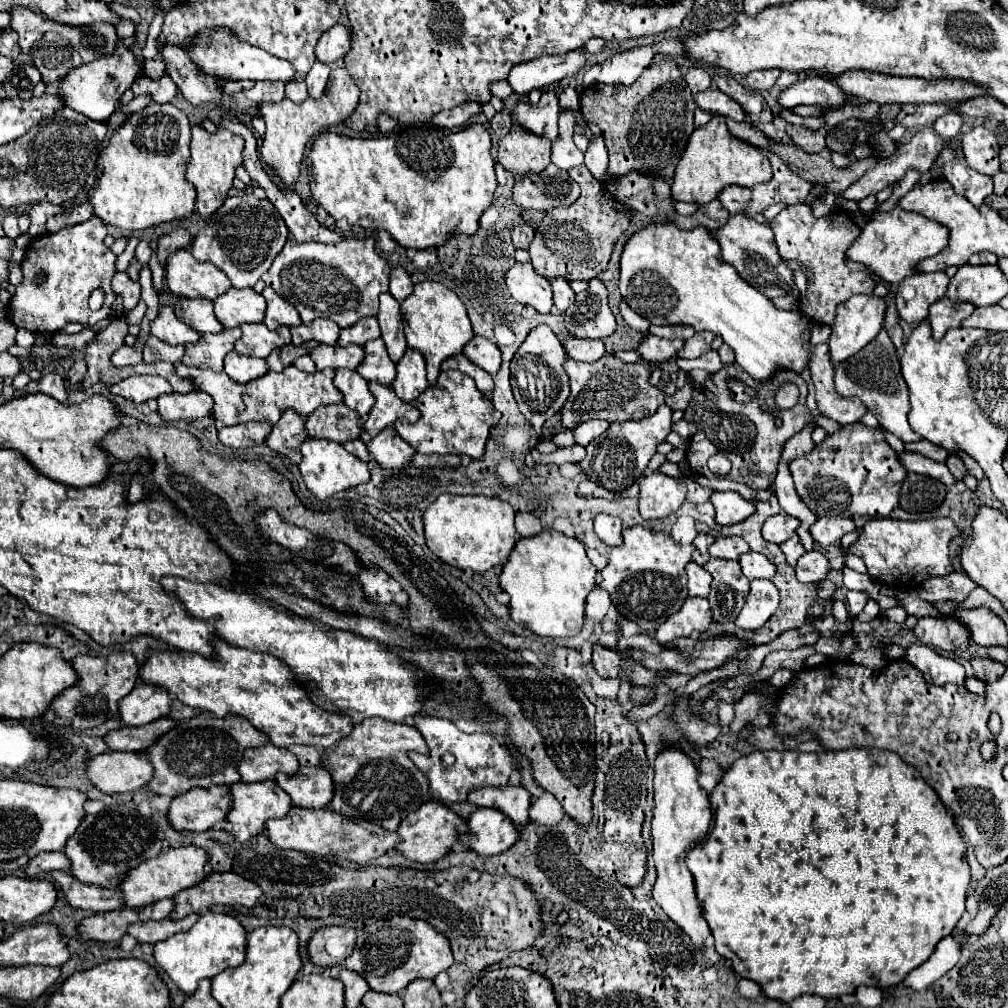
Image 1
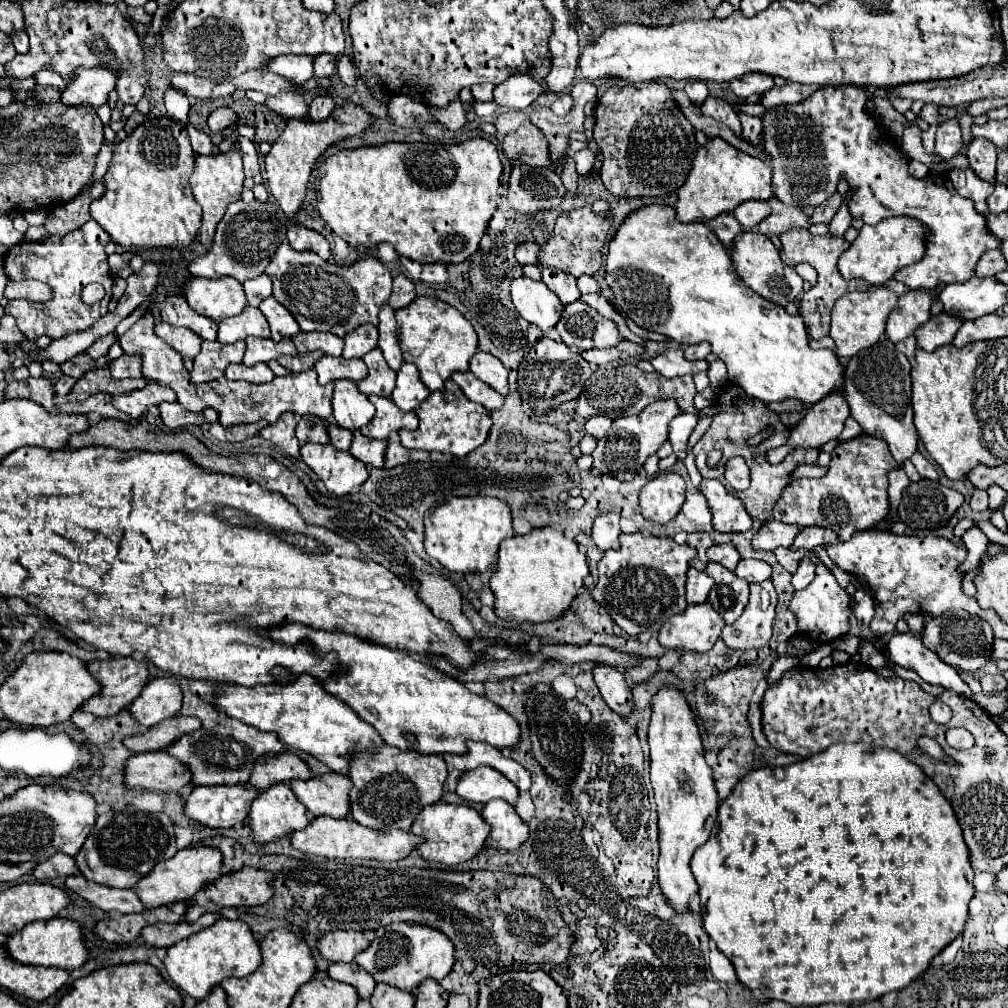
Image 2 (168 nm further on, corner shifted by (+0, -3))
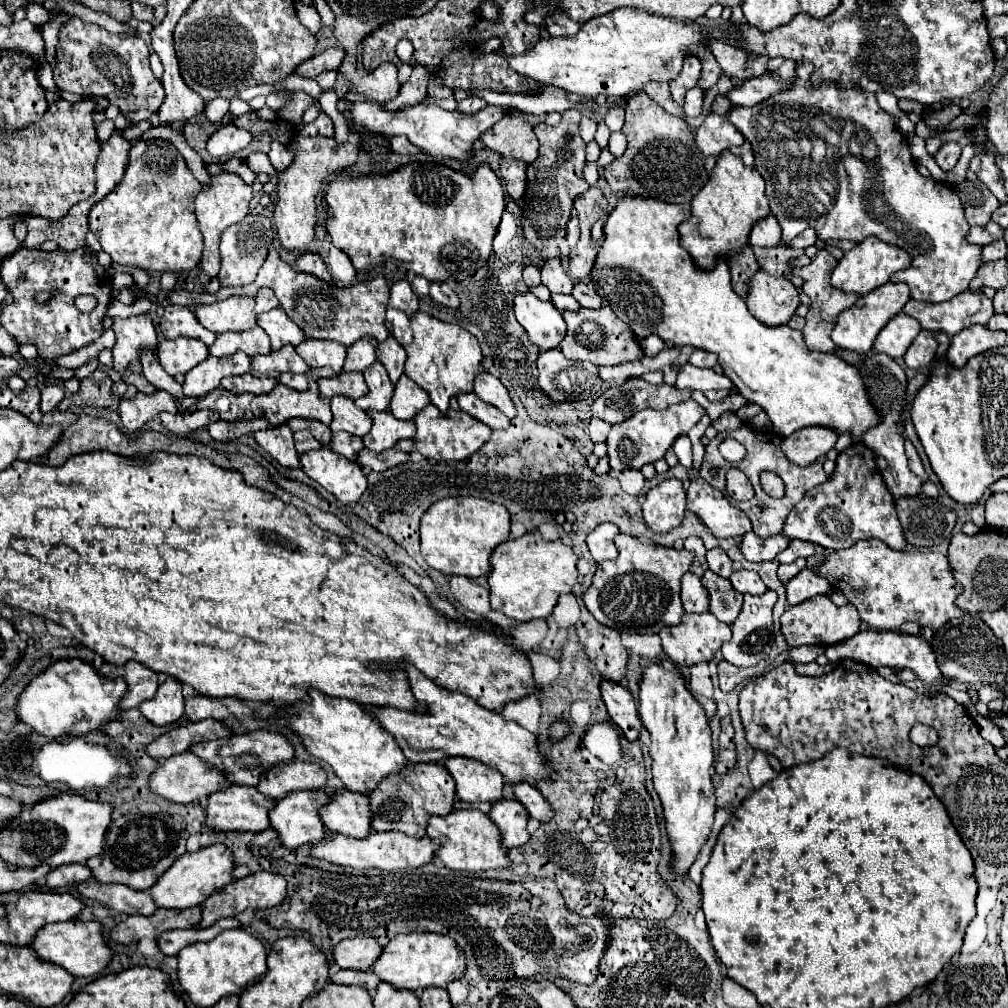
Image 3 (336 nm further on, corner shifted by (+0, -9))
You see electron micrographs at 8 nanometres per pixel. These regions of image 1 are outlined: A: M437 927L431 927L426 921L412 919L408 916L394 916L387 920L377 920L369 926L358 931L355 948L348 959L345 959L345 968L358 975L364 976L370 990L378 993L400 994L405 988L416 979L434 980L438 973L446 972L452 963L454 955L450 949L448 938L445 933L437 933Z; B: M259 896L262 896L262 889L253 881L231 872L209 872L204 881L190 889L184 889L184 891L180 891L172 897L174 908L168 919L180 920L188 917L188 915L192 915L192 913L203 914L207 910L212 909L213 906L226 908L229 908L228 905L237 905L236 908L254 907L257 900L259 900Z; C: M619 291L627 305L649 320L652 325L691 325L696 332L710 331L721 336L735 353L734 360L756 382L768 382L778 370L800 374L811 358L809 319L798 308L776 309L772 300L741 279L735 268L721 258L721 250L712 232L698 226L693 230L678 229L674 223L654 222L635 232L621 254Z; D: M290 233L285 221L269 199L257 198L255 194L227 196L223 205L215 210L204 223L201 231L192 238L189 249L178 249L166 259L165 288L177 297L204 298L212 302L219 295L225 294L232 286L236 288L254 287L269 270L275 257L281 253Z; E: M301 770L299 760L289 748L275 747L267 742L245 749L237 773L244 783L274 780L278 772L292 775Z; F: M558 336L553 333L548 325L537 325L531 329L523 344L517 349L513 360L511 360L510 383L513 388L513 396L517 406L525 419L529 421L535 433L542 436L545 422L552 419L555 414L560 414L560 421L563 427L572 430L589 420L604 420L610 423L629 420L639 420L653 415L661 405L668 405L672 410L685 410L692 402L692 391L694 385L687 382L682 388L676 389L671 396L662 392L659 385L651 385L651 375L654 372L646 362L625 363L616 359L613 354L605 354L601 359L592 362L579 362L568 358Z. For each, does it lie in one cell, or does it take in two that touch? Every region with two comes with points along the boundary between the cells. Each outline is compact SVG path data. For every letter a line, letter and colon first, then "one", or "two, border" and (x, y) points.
A: one
B: one
C: one
D: two, border (189, 249), (189, 252), (198, 260), (208, 261), (216, 266), (230, 281), (231, 286)
E: one
F: two, border (568, 358), (563, 362), (563, 370), (568, 378), (569, 392), (559, 409), (560, 413)

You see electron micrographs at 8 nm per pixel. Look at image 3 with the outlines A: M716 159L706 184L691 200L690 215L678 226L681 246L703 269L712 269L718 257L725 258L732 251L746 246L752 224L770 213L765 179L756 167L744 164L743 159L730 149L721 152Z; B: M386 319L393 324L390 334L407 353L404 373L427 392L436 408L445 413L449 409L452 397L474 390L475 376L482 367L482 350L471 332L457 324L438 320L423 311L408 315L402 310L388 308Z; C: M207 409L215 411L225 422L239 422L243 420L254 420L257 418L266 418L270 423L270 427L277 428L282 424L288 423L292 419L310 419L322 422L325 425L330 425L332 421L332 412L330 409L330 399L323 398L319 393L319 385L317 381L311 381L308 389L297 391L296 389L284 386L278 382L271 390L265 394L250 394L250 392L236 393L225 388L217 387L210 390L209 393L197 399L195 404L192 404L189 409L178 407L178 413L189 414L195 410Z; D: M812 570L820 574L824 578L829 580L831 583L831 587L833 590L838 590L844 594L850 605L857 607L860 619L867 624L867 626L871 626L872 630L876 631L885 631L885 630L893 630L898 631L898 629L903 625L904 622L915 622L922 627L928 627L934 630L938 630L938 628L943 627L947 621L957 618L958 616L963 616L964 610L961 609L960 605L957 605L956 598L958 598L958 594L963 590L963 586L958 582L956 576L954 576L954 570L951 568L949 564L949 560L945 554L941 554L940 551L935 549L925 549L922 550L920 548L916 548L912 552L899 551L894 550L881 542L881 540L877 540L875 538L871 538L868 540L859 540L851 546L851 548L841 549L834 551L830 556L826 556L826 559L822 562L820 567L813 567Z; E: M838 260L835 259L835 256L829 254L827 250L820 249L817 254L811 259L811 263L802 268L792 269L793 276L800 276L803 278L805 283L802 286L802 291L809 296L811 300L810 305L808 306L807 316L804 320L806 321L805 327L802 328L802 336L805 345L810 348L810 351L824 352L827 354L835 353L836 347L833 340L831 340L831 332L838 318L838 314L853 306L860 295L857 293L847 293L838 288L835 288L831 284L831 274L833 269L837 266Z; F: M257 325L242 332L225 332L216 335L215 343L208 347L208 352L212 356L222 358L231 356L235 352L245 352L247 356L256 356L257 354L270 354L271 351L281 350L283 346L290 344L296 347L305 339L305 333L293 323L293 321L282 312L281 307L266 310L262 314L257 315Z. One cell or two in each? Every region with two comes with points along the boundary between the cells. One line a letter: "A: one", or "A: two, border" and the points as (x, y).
A: one
B: one
C: one
D: one
E: one
F: two, border (257, 325), (268, 336), (272, 350)

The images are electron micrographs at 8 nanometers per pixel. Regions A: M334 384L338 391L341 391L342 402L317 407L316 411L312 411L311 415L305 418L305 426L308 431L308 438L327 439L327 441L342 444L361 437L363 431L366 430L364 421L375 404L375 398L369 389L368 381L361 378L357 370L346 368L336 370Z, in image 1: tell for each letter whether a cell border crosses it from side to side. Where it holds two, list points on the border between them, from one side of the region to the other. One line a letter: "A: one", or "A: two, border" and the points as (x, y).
A: two, border (343, 401), (345, 405), (354, 409), (365, 418)

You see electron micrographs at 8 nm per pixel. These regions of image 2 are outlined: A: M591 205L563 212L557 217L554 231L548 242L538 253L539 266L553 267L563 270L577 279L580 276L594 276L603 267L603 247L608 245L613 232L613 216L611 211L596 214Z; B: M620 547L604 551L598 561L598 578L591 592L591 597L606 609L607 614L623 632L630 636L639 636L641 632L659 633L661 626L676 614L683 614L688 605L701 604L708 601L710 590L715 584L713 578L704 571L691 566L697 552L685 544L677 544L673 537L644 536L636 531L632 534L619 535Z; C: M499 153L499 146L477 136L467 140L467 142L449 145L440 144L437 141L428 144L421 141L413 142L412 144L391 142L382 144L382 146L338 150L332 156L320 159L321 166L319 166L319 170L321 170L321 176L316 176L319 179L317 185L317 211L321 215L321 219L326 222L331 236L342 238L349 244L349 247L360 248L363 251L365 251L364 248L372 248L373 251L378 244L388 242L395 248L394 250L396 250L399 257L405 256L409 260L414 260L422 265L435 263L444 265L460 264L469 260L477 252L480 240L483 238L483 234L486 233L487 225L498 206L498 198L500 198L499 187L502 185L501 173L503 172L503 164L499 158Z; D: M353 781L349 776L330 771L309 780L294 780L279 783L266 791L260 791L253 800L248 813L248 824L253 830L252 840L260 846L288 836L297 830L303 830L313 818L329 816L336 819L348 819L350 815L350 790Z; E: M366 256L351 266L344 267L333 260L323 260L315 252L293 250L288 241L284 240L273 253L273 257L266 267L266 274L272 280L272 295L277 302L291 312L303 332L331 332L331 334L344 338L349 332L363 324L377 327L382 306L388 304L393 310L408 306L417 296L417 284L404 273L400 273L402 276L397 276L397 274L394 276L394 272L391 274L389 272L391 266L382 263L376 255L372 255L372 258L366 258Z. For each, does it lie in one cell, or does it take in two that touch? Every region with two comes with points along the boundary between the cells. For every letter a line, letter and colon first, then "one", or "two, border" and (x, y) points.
A: one
B: two, border (691, 566), (686, 571), (684, 583), (684, 595), (687, 605)
C: one
D: two, border (288, 783), (287, 785), (312, 818)
E: two, border (393, 275), (390, 296), (386, 303)

